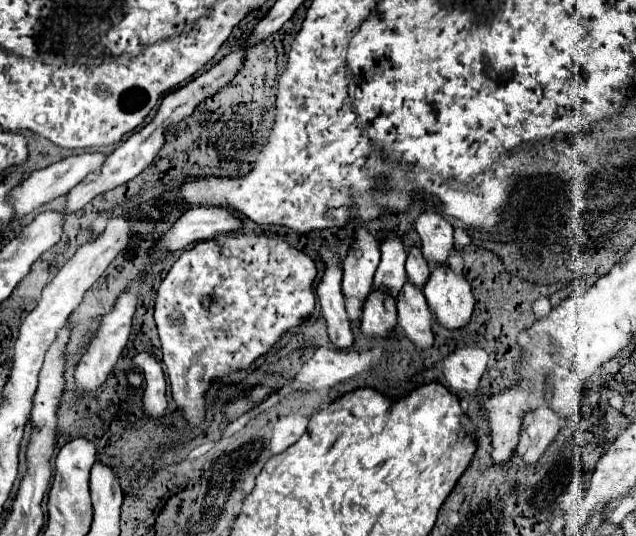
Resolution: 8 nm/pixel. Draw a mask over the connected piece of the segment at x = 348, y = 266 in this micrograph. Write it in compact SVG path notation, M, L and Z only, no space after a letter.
M367 228L355 230L355 242L343 264L343 296L365 300L371 292L373 274L379 266L379 244Z

